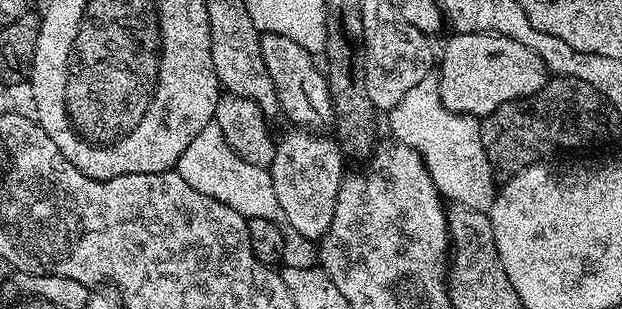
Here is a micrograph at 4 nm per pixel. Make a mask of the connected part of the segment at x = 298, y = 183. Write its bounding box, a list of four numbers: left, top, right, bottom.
[270,130,346,242]

